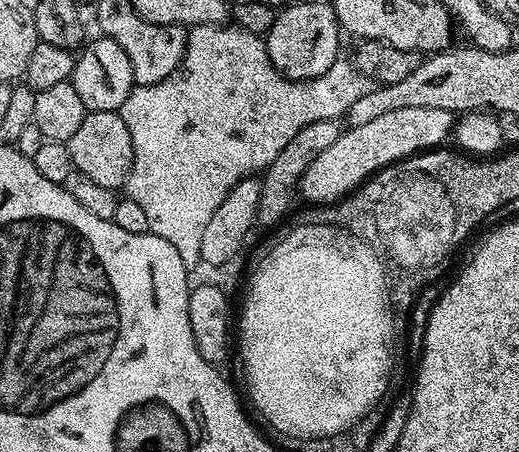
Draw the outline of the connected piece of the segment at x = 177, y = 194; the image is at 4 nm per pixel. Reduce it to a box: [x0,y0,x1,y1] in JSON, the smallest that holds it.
[118,25,378,266]

